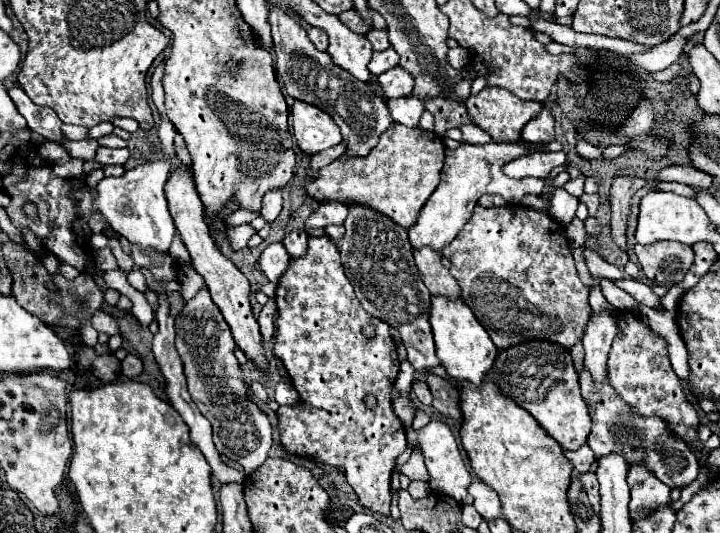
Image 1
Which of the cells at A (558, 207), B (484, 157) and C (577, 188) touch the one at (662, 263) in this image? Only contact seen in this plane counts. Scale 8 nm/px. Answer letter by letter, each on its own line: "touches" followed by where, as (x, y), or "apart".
A: apart
B: apart
C: apart

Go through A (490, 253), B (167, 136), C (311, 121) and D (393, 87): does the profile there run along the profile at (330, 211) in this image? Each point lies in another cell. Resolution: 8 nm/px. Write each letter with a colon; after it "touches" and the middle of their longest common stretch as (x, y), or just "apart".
A: apart
B: apart
C: apart
D: apart

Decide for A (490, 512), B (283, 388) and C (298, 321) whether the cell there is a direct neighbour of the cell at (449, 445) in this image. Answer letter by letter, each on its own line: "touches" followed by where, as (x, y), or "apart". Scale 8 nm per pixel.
A: touches (470, 493)
B: apart
C: touches (406, 438)

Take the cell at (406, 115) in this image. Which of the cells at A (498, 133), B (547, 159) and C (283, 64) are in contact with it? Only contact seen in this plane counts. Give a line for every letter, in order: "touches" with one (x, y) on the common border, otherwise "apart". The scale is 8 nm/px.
A: apart
B: apart
C: touches (389, 111)

